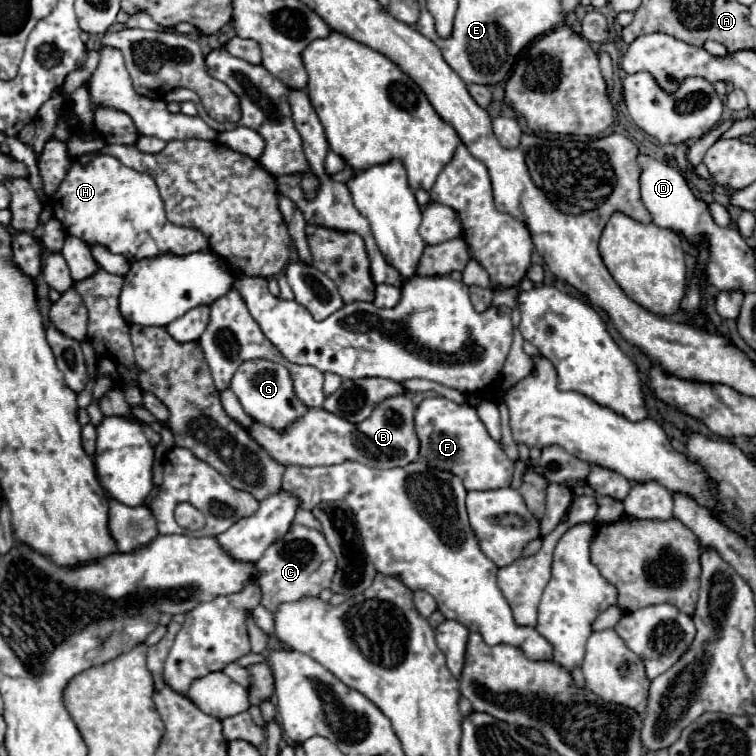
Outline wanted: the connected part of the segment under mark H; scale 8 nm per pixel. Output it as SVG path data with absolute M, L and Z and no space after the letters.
M107 154L95 156L87 166L75 162L55 196L51 196L51 206L53 216L63 224L67 234L87 244L103 244L111 252L123 254L129 262L165 252L185 256L209 246L199 230L175 226L165 218L163 200L149 174L127 168Z

